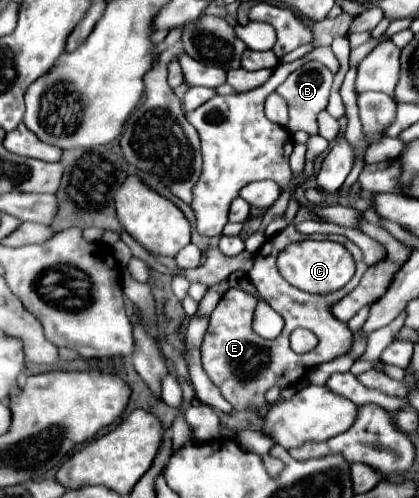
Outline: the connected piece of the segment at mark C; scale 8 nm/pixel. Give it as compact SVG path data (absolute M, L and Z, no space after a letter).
M304 239L294 245L288 245L278 255L278 271L290 285L306 291L306 293L332 293L344 287L354 277L354 259L344 245L332 241L312 241Z

